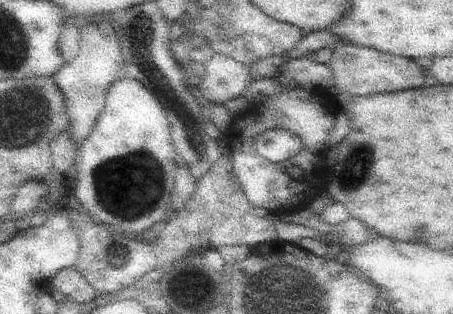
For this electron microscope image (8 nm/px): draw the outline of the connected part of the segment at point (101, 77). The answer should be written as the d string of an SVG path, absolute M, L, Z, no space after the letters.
M101 21L99 25L97 23L85 25L81 29L81 46L77 57L69 63L65 61L63 67L51 77L65 97L67 115L71 121L71 127L67 127L67 133L73 137L73 143L77 147L81 147L83 141L89 137L89 133L95 128L99 117L103 114L108 92L113 83L126 76L127 69L123 53L111 23Z

